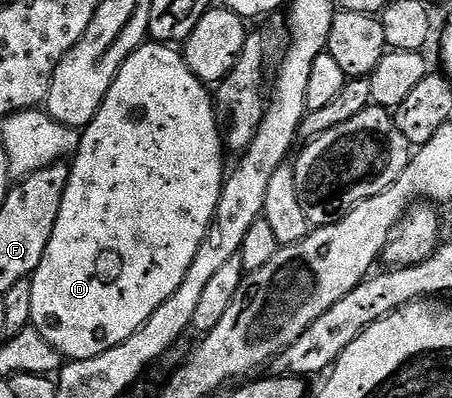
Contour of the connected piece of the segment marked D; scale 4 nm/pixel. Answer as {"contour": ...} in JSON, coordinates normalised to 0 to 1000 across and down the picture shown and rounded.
{"contour":[[[319,108],[294,138],[281,143],[265,168],[221,279],[199,302],[197,314],[177,334],[177,389],[159,405],[159,452],[146,465],[142,510],[133,510],[133,540],[124,550],[124,570],[115,570],[115,601],[106,601],[106,631],[97,631],[97,651],[88,651],[88,671],[80,671],[71,711],[71,791],[66,817],[115,862],[124,884],[157,907],[204,902],[204,892],[230,892],[248,872],[274,862],[327,799],[407,711],[407,691],[416,691],[416,671],[425,671],[425,651],[434,651],[434,631],[451,621],[460,588],[473,563],[473,533],[487,510],[491,467],[504,442],[500,425],[502,377],[496,372],[496,334],[487,322],[487,286],[478,271],[476,246],[467,226],[416,168],[409,143],[392,121],[367,108]]]}

